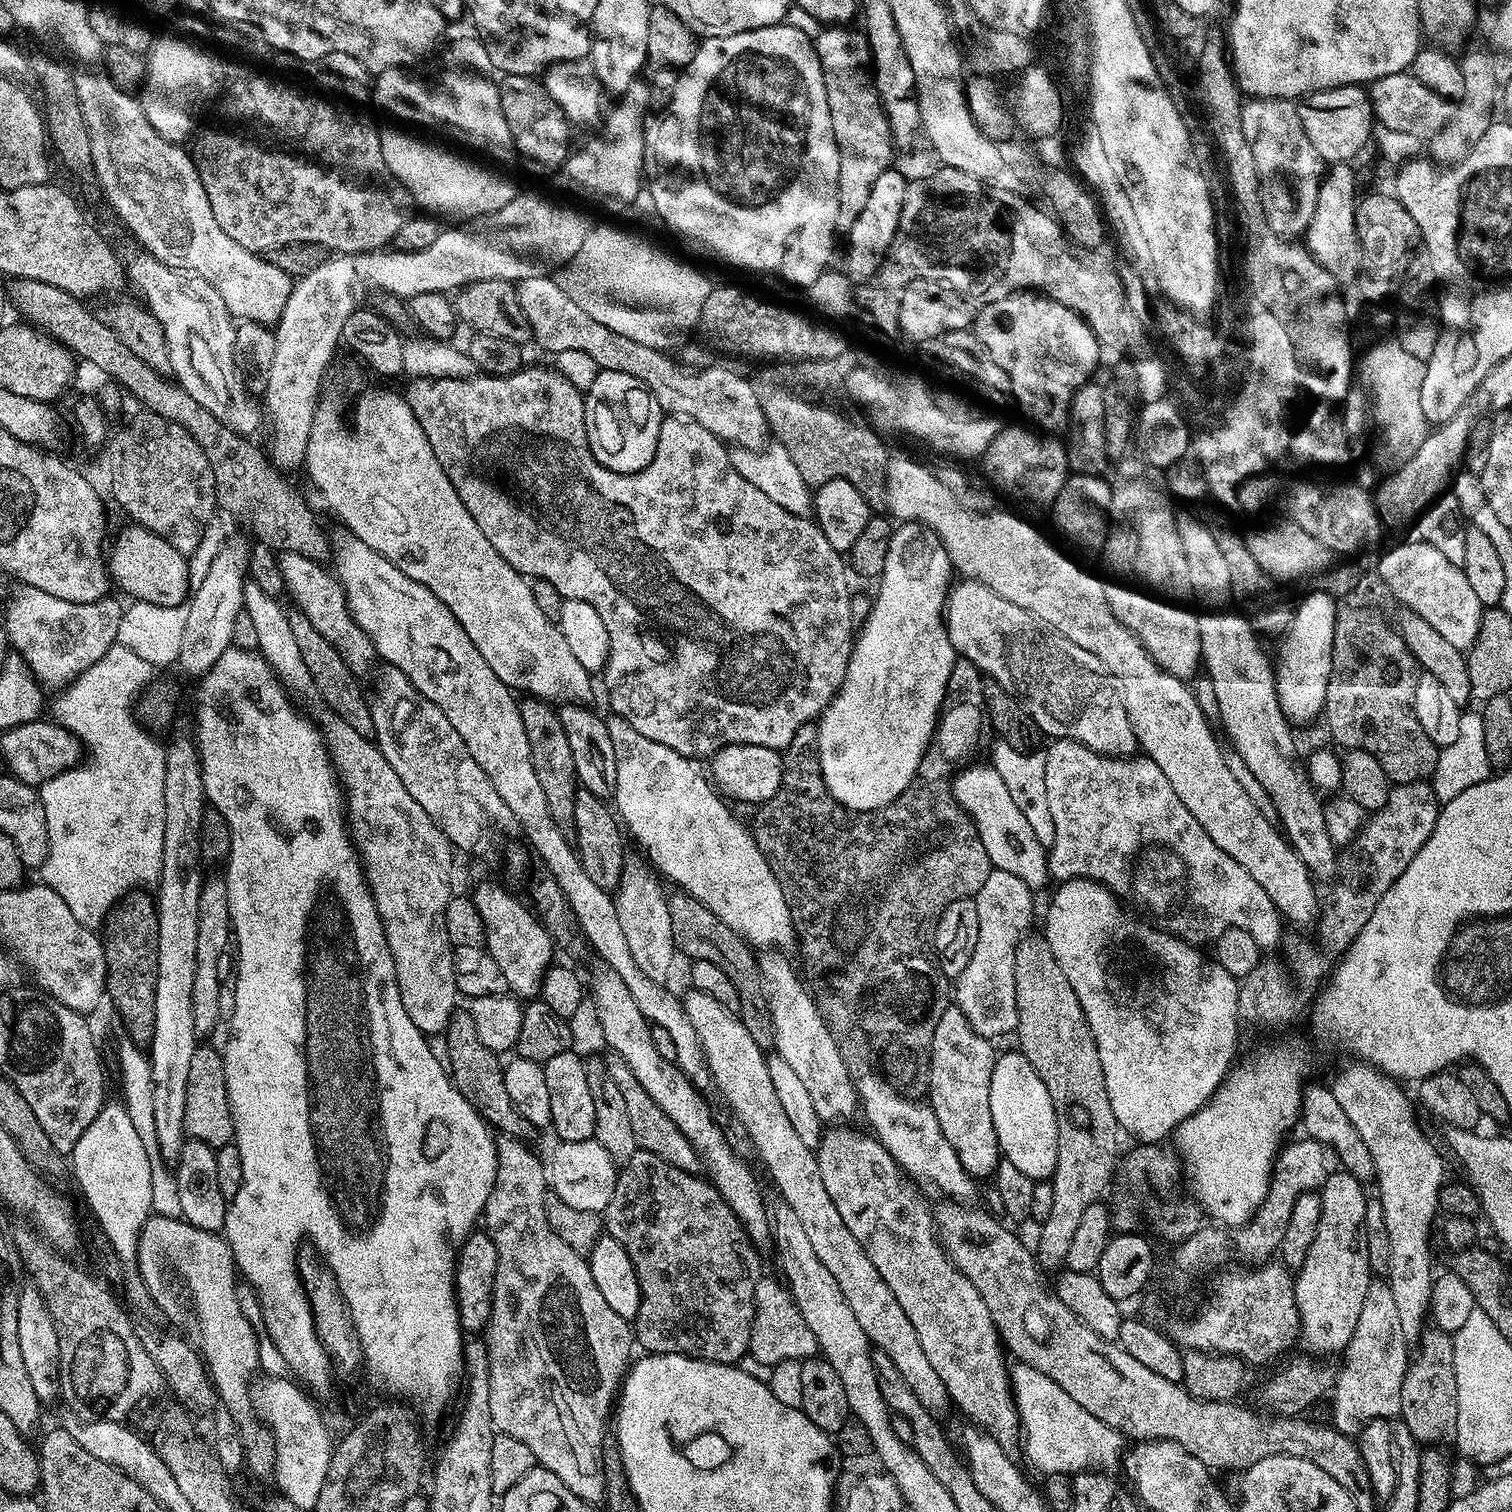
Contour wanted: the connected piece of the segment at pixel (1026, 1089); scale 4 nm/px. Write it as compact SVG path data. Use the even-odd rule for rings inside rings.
M1027 1062L1004 1065L997 1063L992 1075L992 1117L998 1134L1003 1159L1009 1160L1035 1182L1047 1181L1056 1170L1058 1146L1056 1145L1056 1110L1051 1103L1044 1104L1000 1104L1004 1096L1013 1092L1016 1096L1032 1096L1036 1092L1035 1070Z

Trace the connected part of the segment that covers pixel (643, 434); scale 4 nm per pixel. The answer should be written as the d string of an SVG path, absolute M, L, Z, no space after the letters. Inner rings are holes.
M603 370L597 371L595 374L597 376L593 378L588 392L586 388L583 393L588 449L597 462L611 472L633 476L636 472L645 471L656 454L660 427L664 425L666 414L660 409L656 399L645 390L642 382L638 382L638 378L634 378L630 374Z

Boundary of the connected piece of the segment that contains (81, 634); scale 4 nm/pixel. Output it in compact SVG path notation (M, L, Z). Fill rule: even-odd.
M20 584L12 592L8 600L8 609L4 612L2 626L8 632L8 643L23 658L37 680L45 689L63 690L72 681L78 679L90 666L110 651L116 643L118 622L122 622L124 608L113 598L95 600L94 602L66 602L62 598L54 598L54 594L46 594L46 590L38 590L29 584Z

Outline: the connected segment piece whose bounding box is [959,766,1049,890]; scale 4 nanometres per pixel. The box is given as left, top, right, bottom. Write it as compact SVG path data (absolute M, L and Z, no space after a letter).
M986 766L972 775L970 784L960 789L962 806L976 824L978 834L982 838L982 846L986 846L986 854L995 870L1006 870L1006 874L1014 874L1014 878L1022 878L1026 886L1039 890L1048 880L1048 856L1046 848L1040 844L1037 830L1027 820L1026 814L1018 808L1010 796L1006 783L995 766Z

